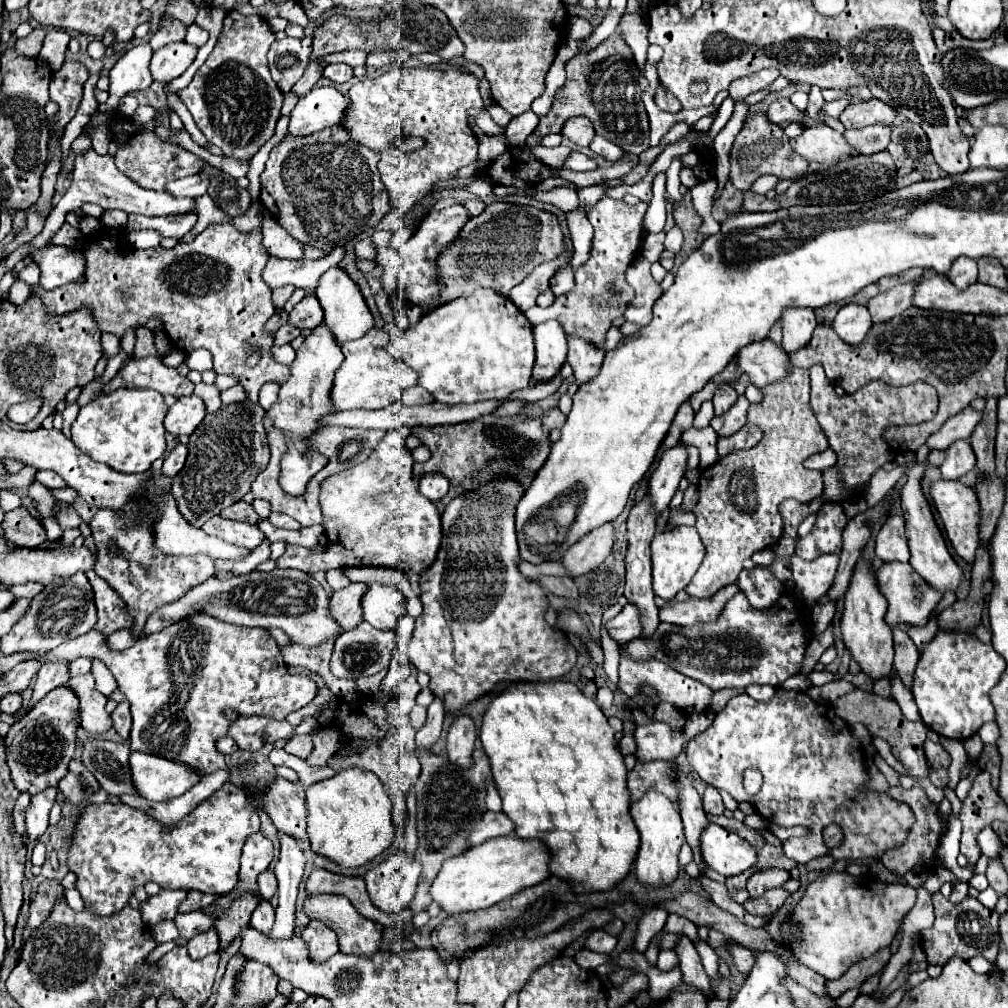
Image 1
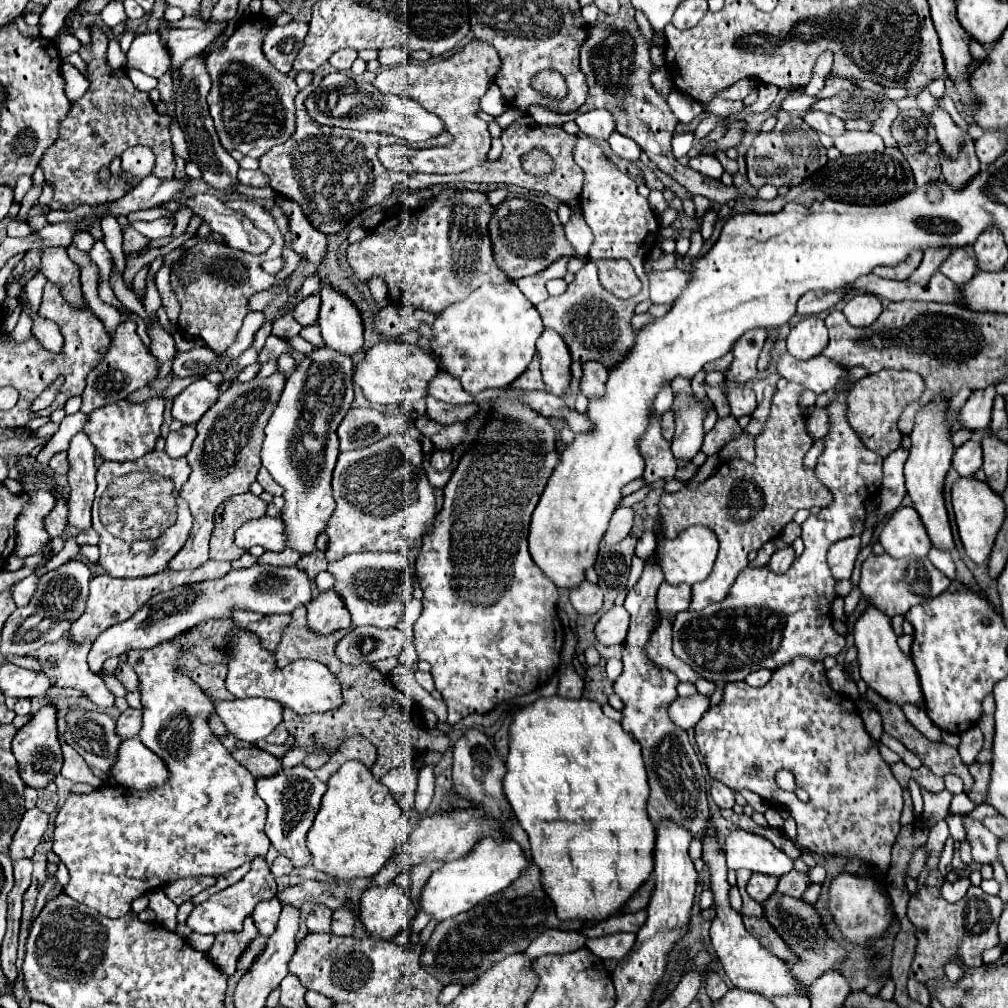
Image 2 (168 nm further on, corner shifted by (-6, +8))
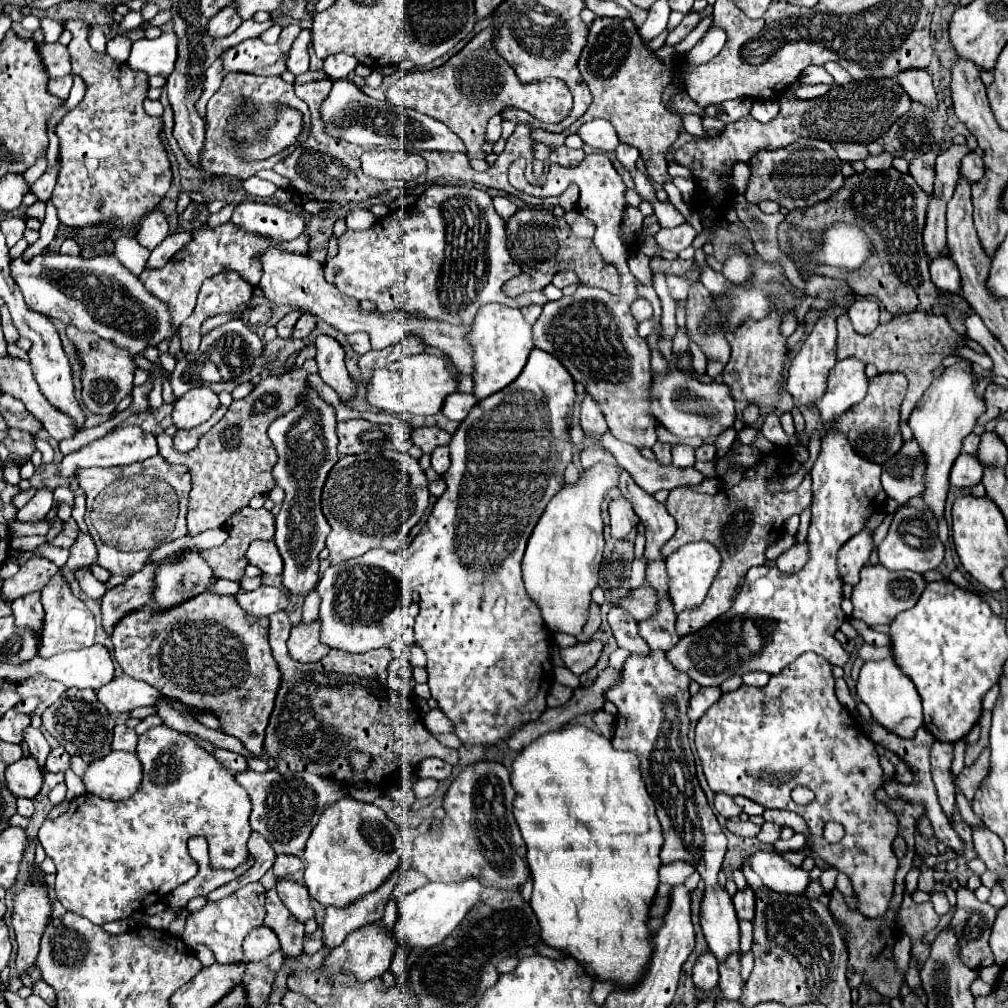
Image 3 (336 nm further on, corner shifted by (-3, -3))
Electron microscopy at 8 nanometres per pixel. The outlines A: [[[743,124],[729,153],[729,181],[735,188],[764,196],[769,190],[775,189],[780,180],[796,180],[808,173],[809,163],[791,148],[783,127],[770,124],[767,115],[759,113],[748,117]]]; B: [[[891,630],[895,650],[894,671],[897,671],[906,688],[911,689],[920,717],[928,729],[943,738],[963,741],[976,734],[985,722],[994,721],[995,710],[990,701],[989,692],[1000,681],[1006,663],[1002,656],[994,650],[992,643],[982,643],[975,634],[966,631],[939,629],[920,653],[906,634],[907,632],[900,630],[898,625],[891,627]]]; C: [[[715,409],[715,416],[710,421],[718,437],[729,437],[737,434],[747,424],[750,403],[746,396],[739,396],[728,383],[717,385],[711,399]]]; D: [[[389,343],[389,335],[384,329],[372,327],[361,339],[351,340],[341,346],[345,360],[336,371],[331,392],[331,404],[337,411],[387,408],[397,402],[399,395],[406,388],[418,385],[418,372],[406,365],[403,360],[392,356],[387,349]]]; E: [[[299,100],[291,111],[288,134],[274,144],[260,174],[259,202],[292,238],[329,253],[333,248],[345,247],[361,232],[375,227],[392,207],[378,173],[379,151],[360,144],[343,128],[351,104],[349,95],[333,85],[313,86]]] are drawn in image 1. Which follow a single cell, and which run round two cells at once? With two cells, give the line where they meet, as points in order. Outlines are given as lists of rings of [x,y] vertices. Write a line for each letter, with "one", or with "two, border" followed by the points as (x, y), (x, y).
A: two, border (780, 179), (773, 173), (766, 173), (758, 177), (749, 187), (749, 190)
B: two, border (921, 653), (913, 669), (911, 688)
C: two, border (739, 396), (727, 411), (715, 415)
D: one
E: two, border (342, 127), (325, 127), (320, 131), (307, 135), (288, 134)

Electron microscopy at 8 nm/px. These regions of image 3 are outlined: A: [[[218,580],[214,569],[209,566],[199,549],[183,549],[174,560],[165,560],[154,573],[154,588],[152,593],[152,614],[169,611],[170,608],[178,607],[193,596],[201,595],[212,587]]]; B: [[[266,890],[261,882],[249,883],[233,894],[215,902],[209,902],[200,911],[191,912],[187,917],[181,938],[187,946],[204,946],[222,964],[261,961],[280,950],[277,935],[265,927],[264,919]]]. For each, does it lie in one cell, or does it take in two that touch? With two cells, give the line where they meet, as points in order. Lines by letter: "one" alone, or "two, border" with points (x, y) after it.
A: one
B: two, border (263, 924), (254, 928), (243, 939), (241, 944), (243, 961)

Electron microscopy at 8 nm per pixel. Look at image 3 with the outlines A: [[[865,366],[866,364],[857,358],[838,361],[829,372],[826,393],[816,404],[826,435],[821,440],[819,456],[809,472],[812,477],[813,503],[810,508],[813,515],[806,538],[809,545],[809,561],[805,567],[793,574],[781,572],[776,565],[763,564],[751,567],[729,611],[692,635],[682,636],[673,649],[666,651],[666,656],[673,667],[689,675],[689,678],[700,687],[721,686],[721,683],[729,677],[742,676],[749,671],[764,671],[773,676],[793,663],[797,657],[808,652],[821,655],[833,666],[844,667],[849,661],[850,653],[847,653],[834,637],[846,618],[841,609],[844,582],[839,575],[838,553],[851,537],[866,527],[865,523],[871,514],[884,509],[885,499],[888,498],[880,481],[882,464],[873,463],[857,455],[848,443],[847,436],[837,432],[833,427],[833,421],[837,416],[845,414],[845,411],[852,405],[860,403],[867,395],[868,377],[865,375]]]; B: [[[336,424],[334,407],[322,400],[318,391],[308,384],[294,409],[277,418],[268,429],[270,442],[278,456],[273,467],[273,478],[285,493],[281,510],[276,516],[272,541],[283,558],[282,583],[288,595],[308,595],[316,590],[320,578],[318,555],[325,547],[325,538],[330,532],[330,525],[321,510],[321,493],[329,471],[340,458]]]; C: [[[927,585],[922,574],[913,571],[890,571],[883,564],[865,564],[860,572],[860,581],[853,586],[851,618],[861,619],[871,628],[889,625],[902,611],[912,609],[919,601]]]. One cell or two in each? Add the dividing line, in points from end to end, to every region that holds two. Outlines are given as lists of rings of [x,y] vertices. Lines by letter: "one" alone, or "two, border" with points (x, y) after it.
A: one
B: one
C: one

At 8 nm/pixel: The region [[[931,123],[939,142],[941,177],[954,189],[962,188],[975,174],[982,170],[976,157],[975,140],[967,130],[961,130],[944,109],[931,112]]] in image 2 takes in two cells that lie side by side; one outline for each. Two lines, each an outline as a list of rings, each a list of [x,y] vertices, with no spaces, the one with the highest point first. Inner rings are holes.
[[[934,109],[931,112],[931,123],[935,128],[936,140],[939,142],[941,151],[945,155],[955,156],[959,153],[960,147],[966,142],[966,137],[951,116],[944,109]]]
[[[968,129],[963,131],[966,142],[955,156],[945,155],[944,151],[939,152],[939,164],[941,166],[941,177],[954,189],[962,188],[970,181],[975,174],[982,170],[982,165],[976,157],[975,140],[968,133]]]

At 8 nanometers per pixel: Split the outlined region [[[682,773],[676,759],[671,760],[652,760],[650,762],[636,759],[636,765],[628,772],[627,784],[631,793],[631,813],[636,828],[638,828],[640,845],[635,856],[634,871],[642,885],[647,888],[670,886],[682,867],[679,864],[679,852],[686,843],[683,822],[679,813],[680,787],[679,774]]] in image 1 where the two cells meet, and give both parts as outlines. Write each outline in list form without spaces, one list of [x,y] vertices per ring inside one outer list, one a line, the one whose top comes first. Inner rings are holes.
[[[636,759],[636,765],[627,775],[632,803],[642,799],[649,790],[654,790],[669,798],[674,806],[679,807],[680,773],[682,770],[676,759],[652,760],[650,762]]]
[[[649,790],[642,799],[631,804],[631,813],[640,839],[639,850],[635,856],[635,876],[647,888],[670,886],[682,869],[679,852],[686,843],[679,807],[674,806],[660,792]]]

